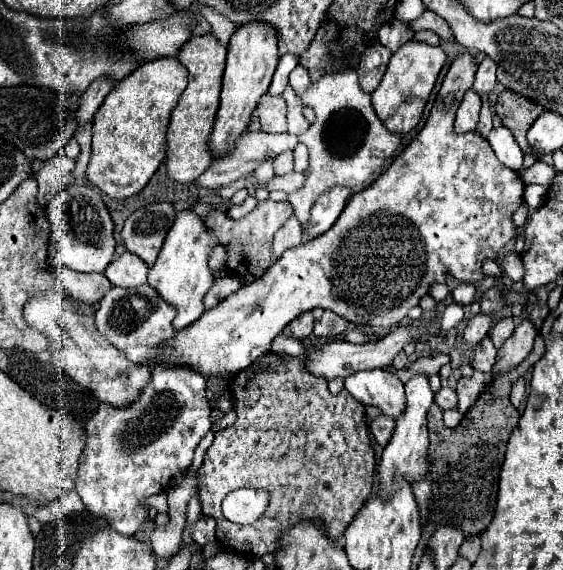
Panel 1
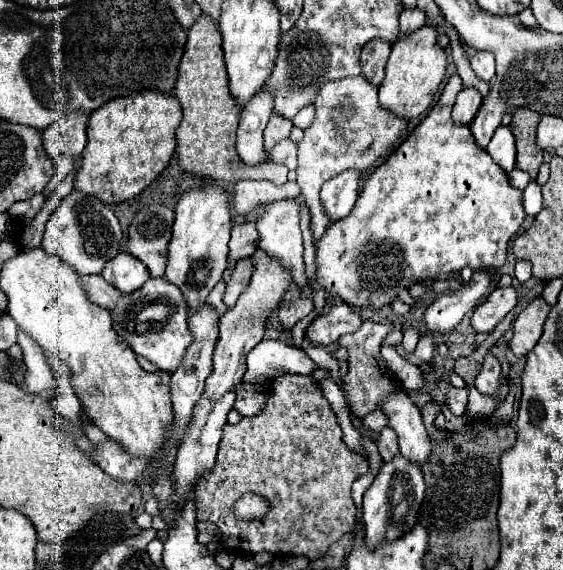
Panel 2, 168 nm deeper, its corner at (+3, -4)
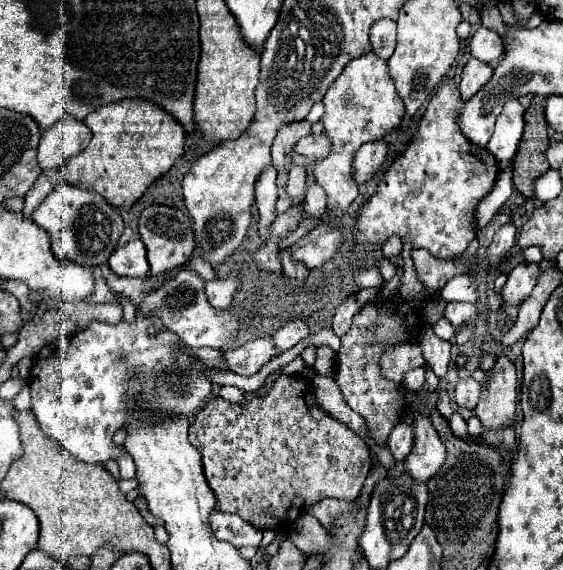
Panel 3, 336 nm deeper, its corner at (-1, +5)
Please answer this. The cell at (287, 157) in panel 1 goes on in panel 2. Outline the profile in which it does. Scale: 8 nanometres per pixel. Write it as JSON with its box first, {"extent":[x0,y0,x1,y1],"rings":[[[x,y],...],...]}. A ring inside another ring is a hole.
{"extent":[176,14,289,184],"rings":[[[202,14],[188,30],[188,42],[186,42],[186,52],[182,56],[180,64],[180,74],[178,74],[178,84],[176,84],[176,98],[182,104],[182,122],[176,130],[176,154],[180,156],[180,166],[186,172],[198,174],[202,178],[218,180],[218,182],[228,182],[236,184],[240,180],[270,180],[272,184],[284,184],[286,174],[289,169],[284,164],[266,164],[264,168],[248,166],[244,164],[238,154],[236,154],[236,128],[238,128],[238,116],[240,116],[240,104],[234,100],[228,88],[228,72],[224,66],[224,54],[222,54],[222,36],[218,30],[218,24],[210,20],[208,14]]]}

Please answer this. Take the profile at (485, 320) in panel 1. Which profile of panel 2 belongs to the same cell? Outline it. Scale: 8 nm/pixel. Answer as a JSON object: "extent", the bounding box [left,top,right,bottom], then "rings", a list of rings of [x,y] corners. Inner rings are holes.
{"extent":[472,288,518,332],"rings":[[[496,288],[472,314],[472,328],[476,332],[492,332],[496,324],[518,304],[516,288]]]}

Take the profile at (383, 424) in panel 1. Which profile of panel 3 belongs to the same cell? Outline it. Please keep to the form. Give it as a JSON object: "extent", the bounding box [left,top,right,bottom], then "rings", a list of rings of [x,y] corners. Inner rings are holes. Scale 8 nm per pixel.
{"extent":[386,423,414,461],"rings":[[[398,423],[392,429],[386,445],[392,451],[392,455],[394,455],[396,461],[404,461],[404,457],[410,453],[410,449],[412,449],[412,437],[414,437],[414,431],[412,431],[412,427],[408,423]]]}

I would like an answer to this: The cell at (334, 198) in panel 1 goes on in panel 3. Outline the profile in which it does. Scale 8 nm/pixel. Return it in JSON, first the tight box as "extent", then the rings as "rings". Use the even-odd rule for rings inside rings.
{"extent":[352,141,388,185],"rings":[[[384,141],[366,143],[362,149],[358,149],[354,163],[352,163],[352,179],[356,181],[356,185],[364,185],[366,181],[370,181],[374,177],[374,173],[384,163],[386,151],[388,151],[388,147]]]}

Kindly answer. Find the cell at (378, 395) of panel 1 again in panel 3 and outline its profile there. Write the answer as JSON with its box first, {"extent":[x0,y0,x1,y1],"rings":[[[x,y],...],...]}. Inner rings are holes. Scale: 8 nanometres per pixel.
{"extent":[404,413,446,481],"rings":[[[416,413],[412,427],[414,427],[414,447],[410,455],[404,459],[404,467],[414,479],[428,481],[442,467],[446,449],[430,417]]]}

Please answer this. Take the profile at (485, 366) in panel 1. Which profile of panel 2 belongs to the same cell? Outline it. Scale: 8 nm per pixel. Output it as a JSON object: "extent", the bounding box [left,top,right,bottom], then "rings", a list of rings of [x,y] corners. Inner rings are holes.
{"extent":[474,354,502,396],"rings":[[[488,354],[484,360],[484,366],[474,382],[476,390],[484,396],[498,396],[500,390],[500,382],[502,382],[502,370],[500,370],[500,362]]]}

